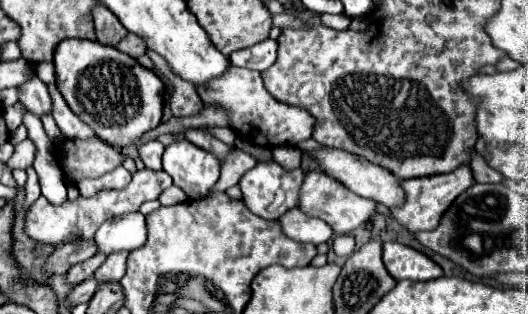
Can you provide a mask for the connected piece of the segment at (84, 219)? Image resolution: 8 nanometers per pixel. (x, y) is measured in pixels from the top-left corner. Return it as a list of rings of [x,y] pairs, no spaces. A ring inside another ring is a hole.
[[[138,170],[132,178],[132,182],[124,190],[102,190],[94,198],[84,198],[80,196],[78,200],[66,200],[62,206],[54,206],[44,196],[40,196],[28,210],[26,216],[26,234],[36,240],[36,242],[46,242],[46,244],[60,244],[60,242],[70,242],[78,238],[94,238],[96,230],[100,228],[102,222],[124,216],[128,212],[138,212],[140,204],[146,200],[158,200],[162,190],[172,186],[172,178],[164,170]]]

